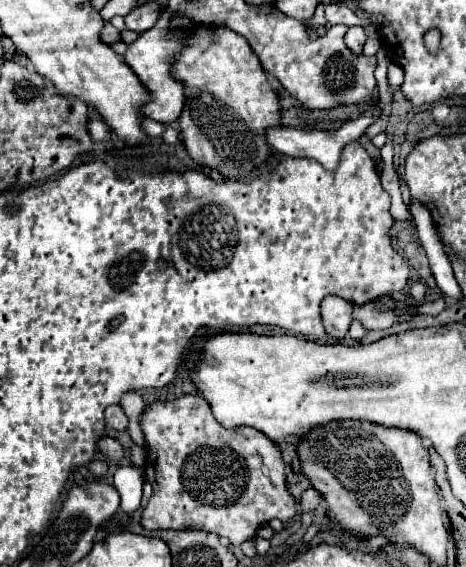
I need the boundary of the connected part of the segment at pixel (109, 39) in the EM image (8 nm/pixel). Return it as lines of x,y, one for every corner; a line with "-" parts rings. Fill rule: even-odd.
105,23
103,31
101,31
101,41
107,45
115,45
119,41
119,31
111,23

